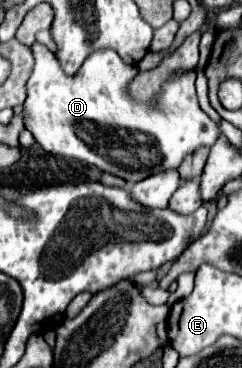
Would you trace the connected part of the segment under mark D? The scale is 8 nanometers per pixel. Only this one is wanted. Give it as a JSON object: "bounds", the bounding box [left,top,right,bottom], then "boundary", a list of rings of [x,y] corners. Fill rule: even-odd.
{"bounds":[24,42,220,186],"boundary":[[[36,42],[32,46],[32,52],[36,64],[28,80],[28,98],[24,102],[24,114],[26,128],[34,134],[36,142],[46,152],[92,164],[102,172],[114,174],[122,178],[128,186],[132,186],[150,174],[168,168],[178,168],[186,154],[198,150],[200,146],[212,146],[220,134],[218,126],[198,106],[194,72],[174,74],[168,82],[162,84],[162,90],[150,102],[138,102],[128,92],[128,86],[136,78],[138,68],[124,64],[114,50],[94,50],[74,76],[68,76],[64,74],[64,70],[60,70],[60,62],[46,46]]]}

